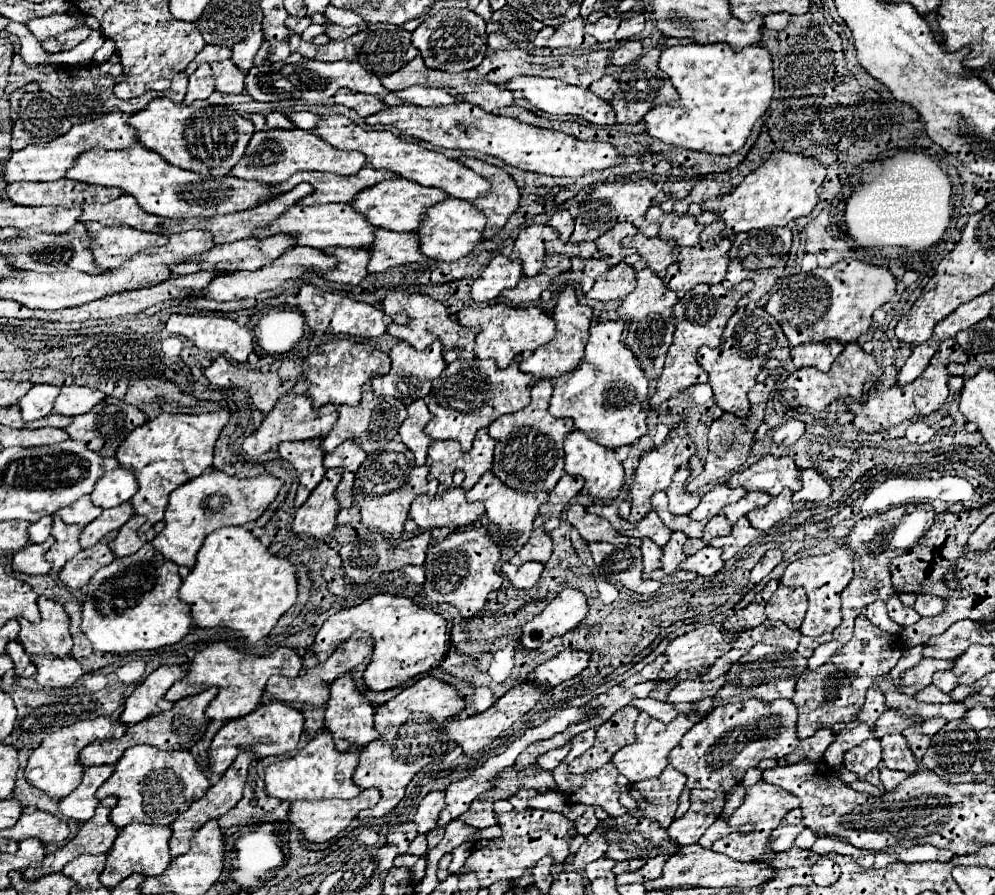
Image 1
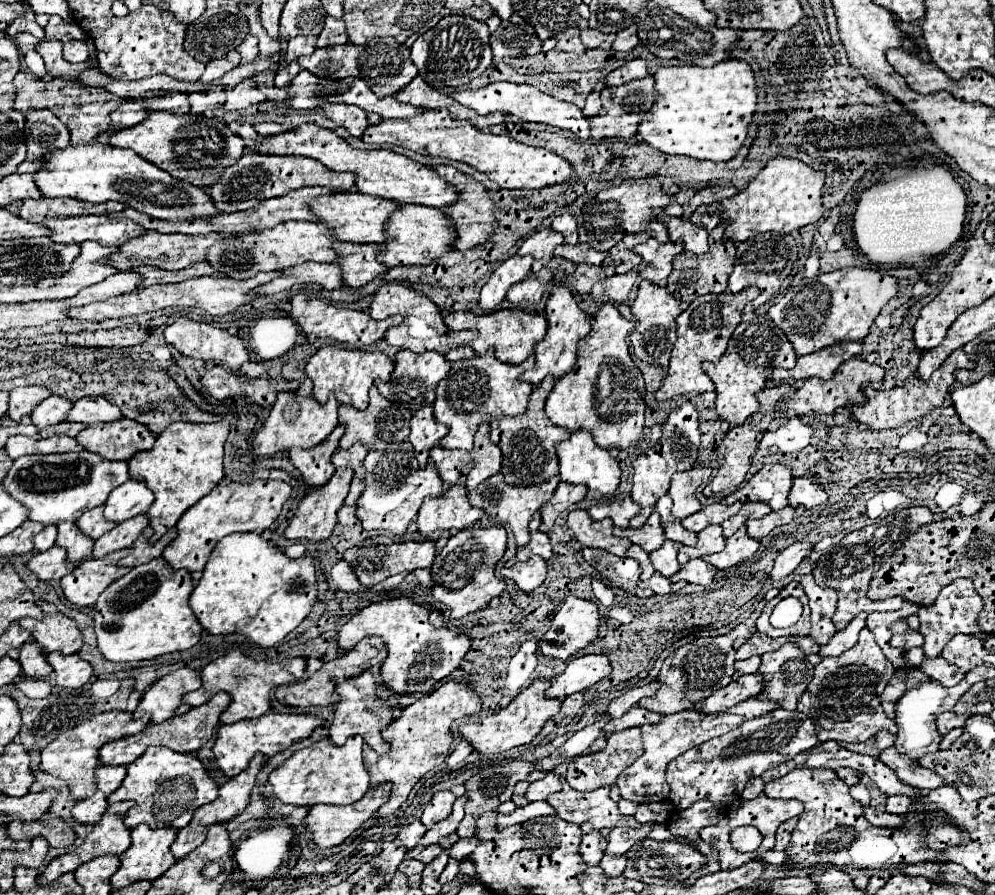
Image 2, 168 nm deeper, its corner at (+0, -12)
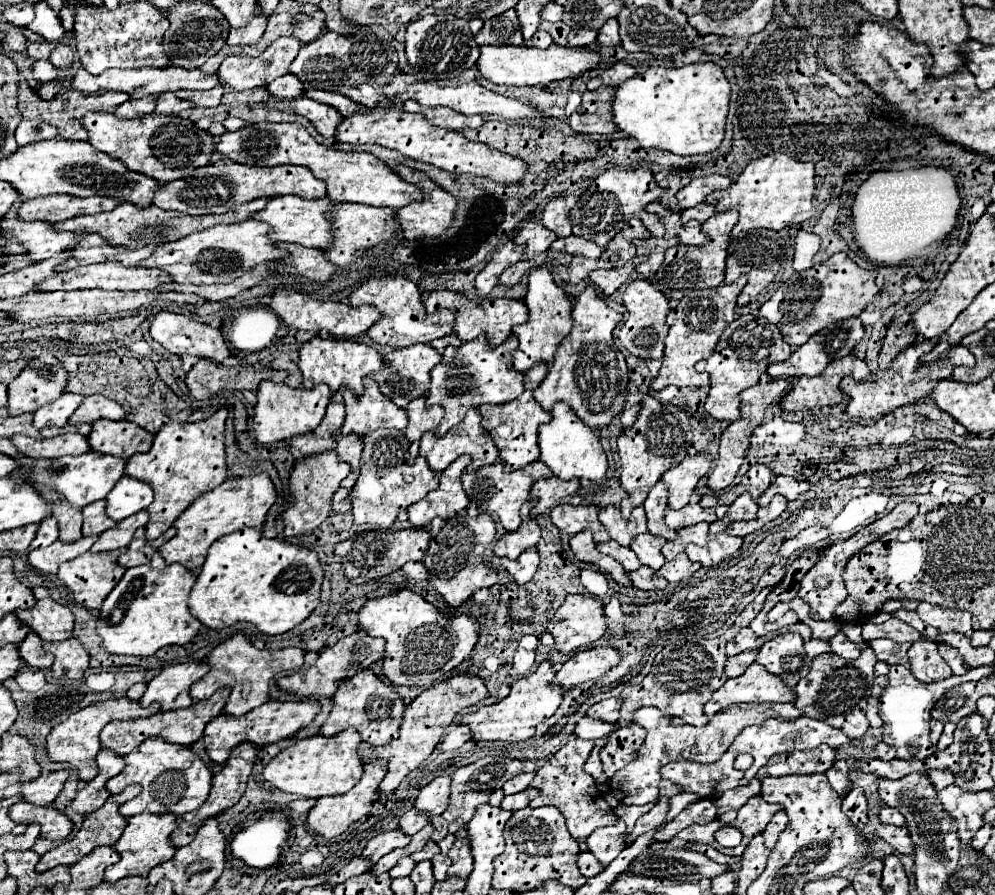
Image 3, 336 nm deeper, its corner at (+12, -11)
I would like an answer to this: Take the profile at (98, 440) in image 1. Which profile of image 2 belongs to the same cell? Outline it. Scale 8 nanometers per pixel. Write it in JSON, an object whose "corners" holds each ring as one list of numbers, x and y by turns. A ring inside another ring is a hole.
{"corners":[[121,418,117,422,99,422,87,426,77,434,77,442,107,460,129,460,141,450,151,450,155,444,155,436,129,418]]}

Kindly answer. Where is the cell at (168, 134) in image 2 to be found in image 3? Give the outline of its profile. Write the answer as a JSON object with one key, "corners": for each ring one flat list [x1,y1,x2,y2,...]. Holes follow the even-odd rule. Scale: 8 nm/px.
{"corners":[[87,113,83,127,89,131,89,143,123,161,131,171,149,175,161,183,173,179,185,179,193,169,209,165,215,153,215,139,203,129,197,129,193,121,177,115,145,115,139,119,119,119,111,113]]}

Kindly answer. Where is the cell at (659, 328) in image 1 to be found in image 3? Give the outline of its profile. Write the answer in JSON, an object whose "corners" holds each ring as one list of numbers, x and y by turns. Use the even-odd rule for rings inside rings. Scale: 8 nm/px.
{"corners":[[637,279,627,285,627,289,623,293,623,305,627,309,627,321,619,329,619,341,623,343,623,347,639,359,661,359,663,341,665,341,667,329,669,329,669,325,665,323,665,317,669,313,667,297,659,289,655,289,649,281]]}

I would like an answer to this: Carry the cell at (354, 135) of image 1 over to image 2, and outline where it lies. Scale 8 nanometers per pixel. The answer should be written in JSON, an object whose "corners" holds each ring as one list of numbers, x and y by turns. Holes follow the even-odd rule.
{"corners":[[301,124,287,132,261,138,255,142,255,152,259,154,277,154,277,156,305,156,319,160,329,170,335,172,353,172,355,174,355,190,361,194,371,194,377,198,393,200,397,204,423,204,431,208,447,208,457,200,457,192,451,184,437,176,427,166,419,162,395,154,391,150,355,150,343,138,339,138,333,130,315,126,315,124]]}

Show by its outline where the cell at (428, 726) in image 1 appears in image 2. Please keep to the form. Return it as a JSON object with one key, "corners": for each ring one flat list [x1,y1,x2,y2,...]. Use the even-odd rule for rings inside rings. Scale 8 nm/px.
{"corners":[[445,682,435,692,421,696,415,704,407,706,403,714,397,720,393,720,389,728,385,728,383,738,391,742,389,752,377,754,375,750,363,750,363,762,371,776,371,786,379,786,385,780,393,784,391,798,389,802,385,802,385,806,379,808,379,816,393,814,395,810,399,810,399,806,407,800,411,788,419,782,419,778,445,760,453,742,451,724,457,718,477,714,479,710,481,698,473,692,473,688,467,682]]}

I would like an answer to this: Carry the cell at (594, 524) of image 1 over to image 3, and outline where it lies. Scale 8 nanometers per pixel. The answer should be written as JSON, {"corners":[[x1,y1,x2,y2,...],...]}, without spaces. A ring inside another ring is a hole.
{"corners":[[557,505,551,509,549,517,553,521,553,525,561,531,565,531,569,537,589,529,593,533,595,543,607,543,611,537,605,531,605,527,601,527,599,519,597,519,599,507,589,505,589,507,573,507,573,505]]}

